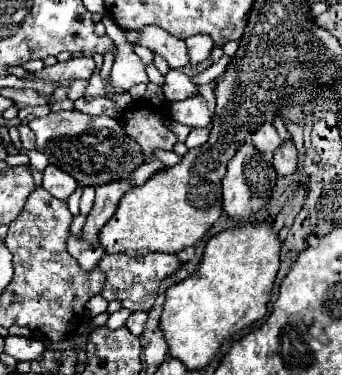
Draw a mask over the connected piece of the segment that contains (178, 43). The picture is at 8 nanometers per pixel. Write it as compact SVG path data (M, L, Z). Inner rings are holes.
M146 25L138 31L138 41L136 45L148 47L152 53L160 55L166 59L170 69L180 69L188 65L188 55L186 55L186 45L182 39L170 35L158 25Z

